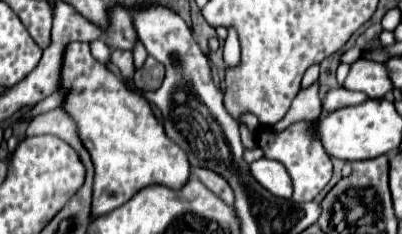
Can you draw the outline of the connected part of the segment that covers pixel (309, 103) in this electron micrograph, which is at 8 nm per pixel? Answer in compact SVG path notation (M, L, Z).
M317 82L305 90L301 90L297 94L297 98L293 100L289 112L273 126L273 132L281 132L287 126L291 126L291 122L299 122L299 120L315 120L317 114L321 114L321 98L317 92Z

